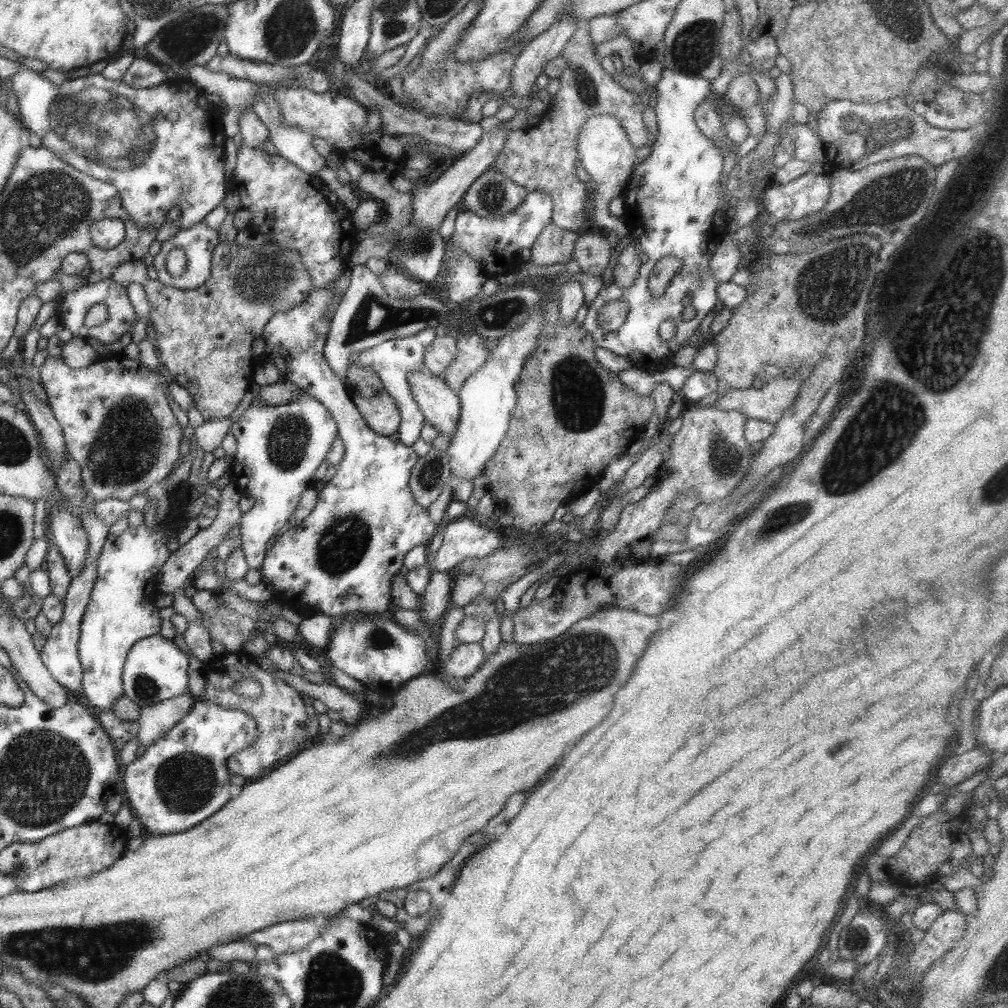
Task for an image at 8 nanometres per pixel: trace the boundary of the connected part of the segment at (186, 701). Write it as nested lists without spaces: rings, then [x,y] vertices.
[[[184,694],[141,709],[137,720],[139,731],[136,739],[139,745],[146,748],[166,736],[167,731],[174,728],[194,704],[195,698]]]

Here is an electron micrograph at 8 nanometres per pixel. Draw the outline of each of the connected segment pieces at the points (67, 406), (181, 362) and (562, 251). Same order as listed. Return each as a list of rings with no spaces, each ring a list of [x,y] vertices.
[[[46,354],[46,361],[39,367],[39,371],[41,385],[46,391],[45,403],[50,407],[54,418],[56,418],[62,427],[67,451],[70,453],[70,456],[80,464],[83,487],[92,495],[92,498],[94,498],[96,502],[107,498],[115,498],[129,502],[132,496],[136,496],[136,494],[144,495],[147,488],[152,487],[171,474],[172,468],[174,468],[180,460],[180,442],[182,442],[183,434],[181,433],[182,427],[180,427],[176,417],[174,417],[174,413],[172,413],[172,406],[168,401],[169,396],[166,395],[162,387],[162,381],[160,377],[158,377],[160,370],[150,369],[150,372],[146,372],[146,367],[144,367],[139,360],[131,360],[128,357],[123,357],[121,354],[110,355],[90,366],[74,369],[67,366],[60,357],[50,357],[49,354]]]
[[[235,241],[231,242],[219,242],[213,252],[213,257],[211,260],[211,274],[206,279],[206,282],[194,290],[183,291],[179,288],[172,288],[162,284],[158,279],[150,279],[148,277],[148,271],[146,271],[147,266],[144,260],[123,262],[111,276],[111,279],[125,289],[129,284],[135,282],[136,284],[141,284],[144,287],[145,293],[147,294],[148,302],[150,303],[150,312],[148,318],[150,319],[150,324],[156,332],[156,350],[158,351],[158,356],[160,356],[161,370],[163,370],[169,379],[173,382],[184,386],[190,396],[193,398],[193,405],[201,412],[202,416],[206,421],[208,420],[222,420],[228,419],[230,414],[236,410],[236,406],[246,391],[252,386],[251,376],[254,367],[252,366],[252,342],[259,338],[263,333],[266,323],[272,318],[273,314],[278,311],[285,311],[292,307],[297,307],[301,302],[306,300],[306,297],[311,293],[312,281],[307,270],[304,268],[301,256],[298,254],[297,250],[292,250],[291,248],[283,248],[274,245],[273,243],[267,242],[260,249],[253,249],[252,247],[243,247],[238,245]]]
[[[550,223],[531,246],[531,264],[550,266],[568,263],[573,256],[574,240],[577,240],[574,234],[566,234],[564,230]]]

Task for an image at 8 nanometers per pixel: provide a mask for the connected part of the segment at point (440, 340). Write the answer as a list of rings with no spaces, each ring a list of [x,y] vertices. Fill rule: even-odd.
[[[448,332],[444,337],[435,337],[434,342],[427,346],[424,353],[425,369],[434,376],[441,377],[443,372],[450,367],[450,362],[454,361],[458,352],[458,339],[454,333]]]

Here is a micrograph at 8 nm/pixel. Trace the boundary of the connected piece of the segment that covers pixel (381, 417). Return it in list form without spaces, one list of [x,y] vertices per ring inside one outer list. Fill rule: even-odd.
[[[350,362],[345,387],[374,432],[387,437],[397,432],[401,423],[399,406],[370,369]]]

